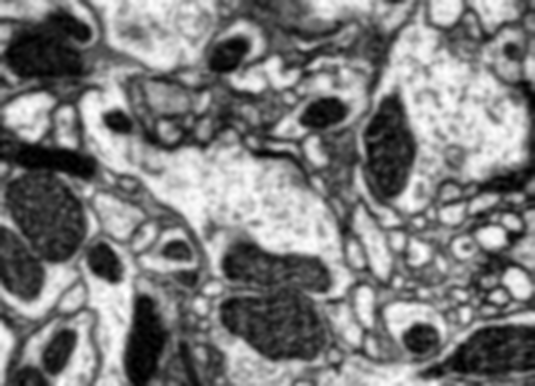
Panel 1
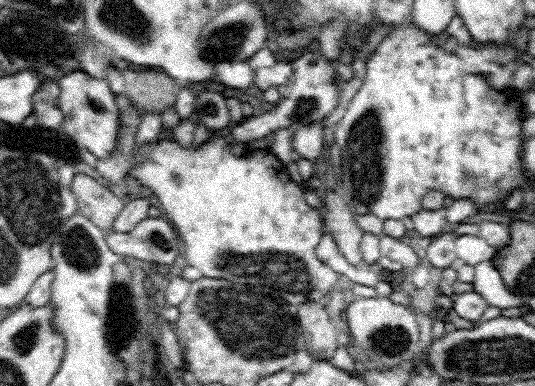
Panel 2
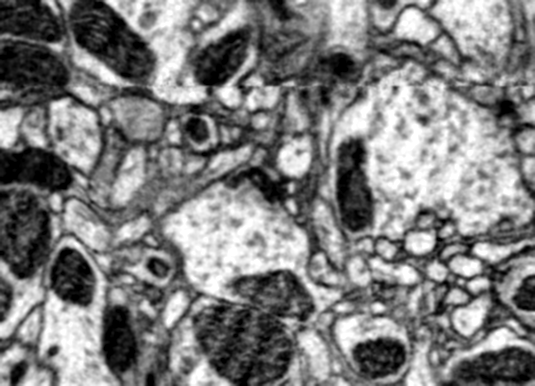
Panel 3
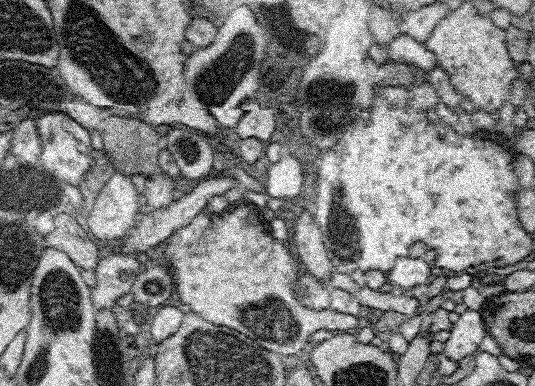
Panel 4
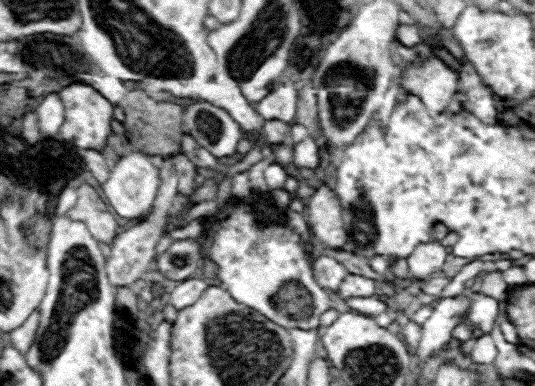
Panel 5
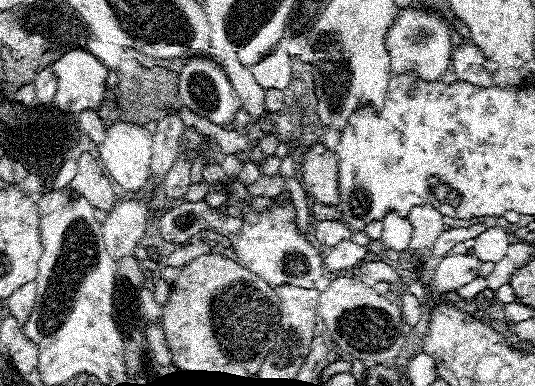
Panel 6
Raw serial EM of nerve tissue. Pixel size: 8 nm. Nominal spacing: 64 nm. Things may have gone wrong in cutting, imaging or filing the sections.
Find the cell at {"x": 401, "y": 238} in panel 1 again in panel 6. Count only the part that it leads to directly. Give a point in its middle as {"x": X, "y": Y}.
{"x": 343, "y": 256}

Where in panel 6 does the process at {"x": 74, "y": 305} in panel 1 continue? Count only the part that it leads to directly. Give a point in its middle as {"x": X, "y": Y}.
{"x": 19, "y": 304}

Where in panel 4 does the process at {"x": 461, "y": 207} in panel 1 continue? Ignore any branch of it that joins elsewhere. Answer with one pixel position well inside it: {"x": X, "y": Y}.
{"x": 408, "y": 272}

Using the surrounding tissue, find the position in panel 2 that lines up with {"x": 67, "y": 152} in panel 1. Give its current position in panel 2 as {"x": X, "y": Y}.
{"x": 50, "y": 134}

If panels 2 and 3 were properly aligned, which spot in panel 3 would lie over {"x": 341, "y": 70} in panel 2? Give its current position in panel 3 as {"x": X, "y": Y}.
{"x": 330, "y": 89}

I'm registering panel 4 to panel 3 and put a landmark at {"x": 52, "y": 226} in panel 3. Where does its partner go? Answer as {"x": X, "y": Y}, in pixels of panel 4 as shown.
{"x": 42, "y": 243}

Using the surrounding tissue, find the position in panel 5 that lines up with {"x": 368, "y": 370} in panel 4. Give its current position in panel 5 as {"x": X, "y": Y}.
{"x": 385, "y": 352}

